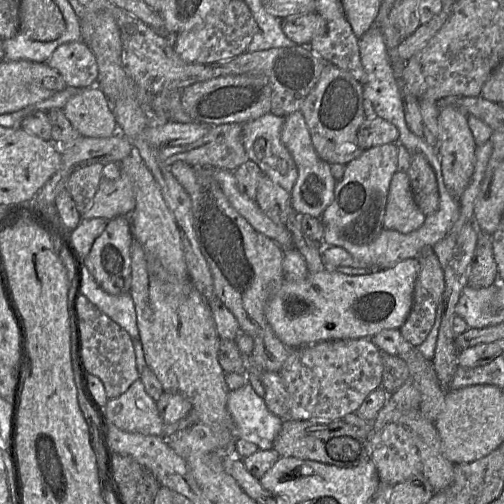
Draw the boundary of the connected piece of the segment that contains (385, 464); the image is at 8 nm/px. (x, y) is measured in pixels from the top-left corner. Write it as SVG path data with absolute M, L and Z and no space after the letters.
M390 422L370 436L371 459L382 484L394 485L421 474L421 460L409 431Z

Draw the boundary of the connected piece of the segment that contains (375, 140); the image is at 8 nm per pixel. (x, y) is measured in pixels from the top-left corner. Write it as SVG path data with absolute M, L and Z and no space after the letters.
M380 117L367 118L357 132L358 145L364 150L396 143L398 137L397 127Z

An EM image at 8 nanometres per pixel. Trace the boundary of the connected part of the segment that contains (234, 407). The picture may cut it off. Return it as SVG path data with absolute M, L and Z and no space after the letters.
M250 383L228 392L227 409L233 419L234 440L243 438L260 449L273 449L283 418L270 412Z

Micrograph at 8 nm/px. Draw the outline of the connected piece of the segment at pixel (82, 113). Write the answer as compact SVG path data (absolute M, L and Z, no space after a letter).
M98 86L83 89L71 97L63 112L81 137L105 138L117 132L111 103Z

